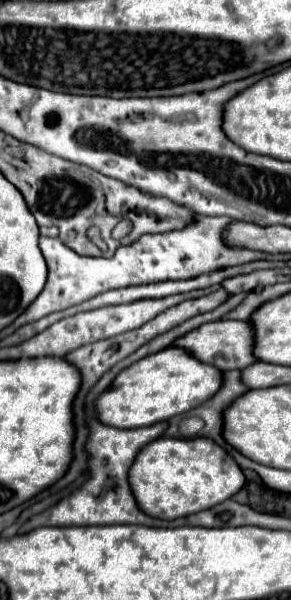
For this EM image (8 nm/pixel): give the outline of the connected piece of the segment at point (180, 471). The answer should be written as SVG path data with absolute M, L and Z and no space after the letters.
M159 437L145 445L129 469L129 485L137 505L145 515L157 519L177 519L223 503L245 483L239 465L219 445L209 439Z

